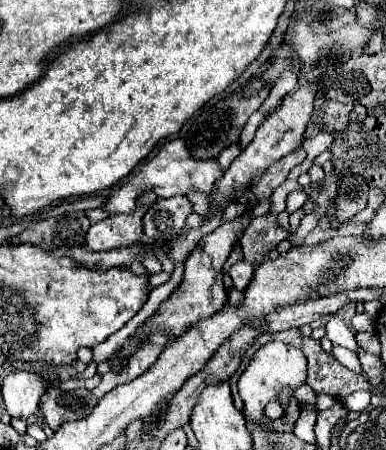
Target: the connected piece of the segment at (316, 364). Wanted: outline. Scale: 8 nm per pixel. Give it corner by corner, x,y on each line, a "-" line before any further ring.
286,329
286,331
280,331
280,333
274,333
274,335
270,335
270,333
264,333
264,335
260,335
258,337
258,341
246,351
246,355
244,355
244,359
242,359
242,363
240,363
240,367
238,368
238,373
230,379
230,387
232,392
232,398
235,407
238,407
240,411
244,409
244,403
242,403
242,399
240,399
238,393
238,379
244,371
244,367
248,367
248,361
252,359
252,355
262,347
262,345
266,345
266,343
270,343
270,341
282,341
282,343
288,343
288,345
292,345
292,347
296,347
296,349
300,349
300,351
304,351
304,355
306,355
306,359
308,359
308,379
306,379
306,383
318,393
318,391
322,391
322,393
328,393
328,395
334,395
334,397
338,397
338,399
344,399
346,395
350,395
350,393
354,393
354,391
360,391
360,389
370,389
370,383
362,377
362,375
356,375
356,373
352,373
352,371
348,371
344,365
340,365
336,359
332,359
330,355
326,355
324,351
322,351
322,347
320,347
320,343
318,341
314,341
314,339
310,339
310,337
302,337
300,335
300,331
298,329

